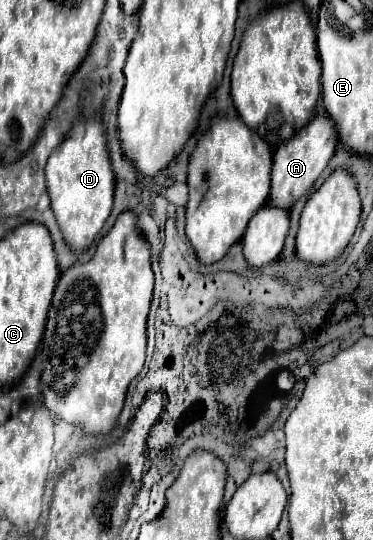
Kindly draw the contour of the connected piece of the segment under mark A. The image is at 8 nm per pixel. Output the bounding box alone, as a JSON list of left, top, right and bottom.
[270,117,338,209]

